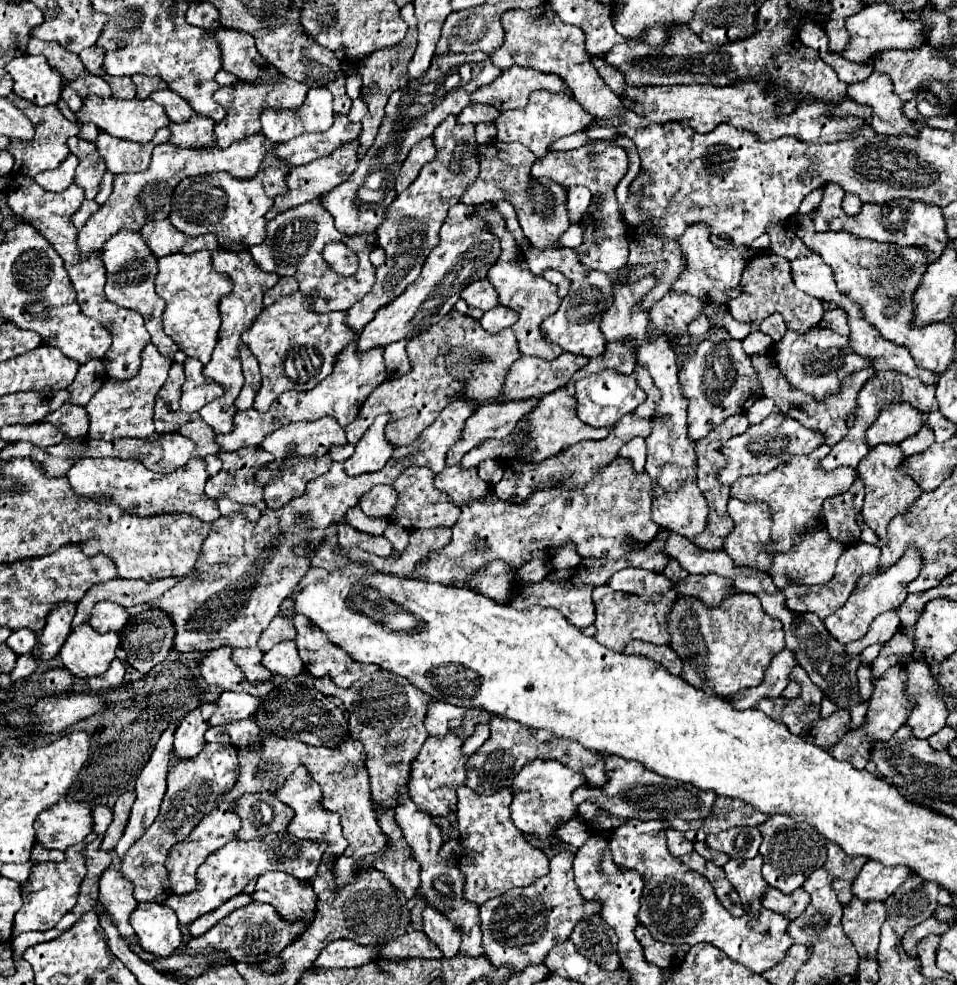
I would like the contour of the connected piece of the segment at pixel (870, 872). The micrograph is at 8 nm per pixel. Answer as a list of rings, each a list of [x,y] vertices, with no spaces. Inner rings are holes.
[[[868,860],[852,884],[852,894],[864,902],[884,902],[908,880],[910,874],[908,866],[880,866],[878,862]]]

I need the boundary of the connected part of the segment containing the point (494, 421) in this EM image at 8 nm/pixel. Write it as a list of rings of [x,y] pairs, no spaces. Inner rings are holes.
[[[522,398],[512,402],[494,402],[494,404],[482,404],[472,418],[468,418],[468,424],[464,426],[464,434],[460,442],[448,452],[448,466],[454,466],[460,462],[460,458],[478,446],[486,438],[506,438],[516,422],[534,410],[538,398]]]

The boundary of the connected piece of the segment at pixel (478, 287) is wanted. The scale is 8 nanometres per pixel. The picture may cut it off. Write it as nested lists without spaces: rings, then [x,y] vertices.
[[[484,278],[484,280],[476,280],[472,282],[470,286],[466,286],[462,292],[460,292],[460,298],[466,300],[468,306],[476,306],[480,310],[490,310],[498,304],[498,294],[496,294],[496,288]]]

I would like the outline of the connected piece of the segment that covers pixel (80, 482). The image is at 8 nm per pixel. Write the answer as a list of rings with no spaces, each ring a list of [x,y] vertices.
[[[82,458],[66,474],[72,490],[86,498],[116,504],[120,510],[136,516],[152,516],[166,512],[194,514],[204,522],[214,522],[218,510],[204,494],[204,482],[210,478],[202,460],[188,460],[182,468],[168,474],[154,474],[138,460],[120,458]]]

